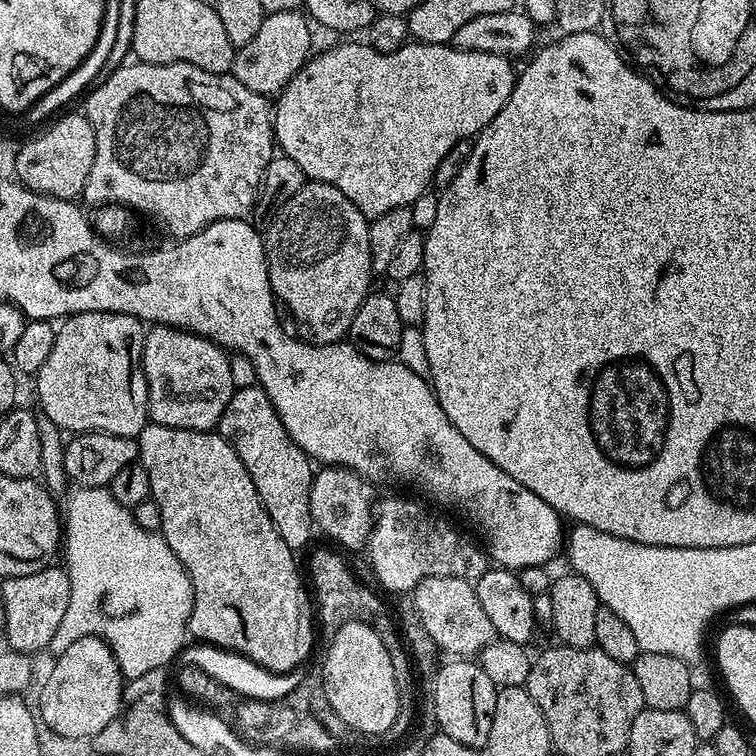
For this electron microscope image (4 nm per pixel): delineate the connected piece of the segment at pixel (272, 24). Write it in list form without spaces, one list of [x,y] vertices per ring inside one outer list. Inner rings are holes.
[[[300,10],[267,13],[262,26],[258,29],[258,34],[254,34],[254,38],[250,38],[250,42],[246,42],[246,46],[236,49],[236,57],[230,74],[238,82],[242,82],[242,86],[246,86],[246,90],[254,90],[254,94],[262,94],[269,98],[275,97],[284,91],[284,87],[292,81],[294,74],[298,74],[298,70],[303,64],[307,64],[313,55],[311,27],[313,28],[313,25],[310,23],[309,17]]]

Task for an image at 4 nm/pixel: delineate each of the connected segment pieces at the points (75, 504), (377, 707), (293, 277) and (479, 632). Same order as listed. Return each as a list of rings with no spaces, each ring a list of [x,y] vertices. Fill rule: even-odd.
[[[76,486],[67,493],[64,502],[65,504],[62,504],[62,528],[64,531],[62,556],[64,552],[65,562],[63,561],[63,563],[66,565],[66,571],[70,578],[70,606],[66,606],[66,615],[62,618],[57,632],[54,633],[54,638],[50,638],[47,651],[52,652],[53,657],[57,657],[62,654],[62,650],[66,650],[72,643],[78,642],[78,638],[97,636],[112,648],[112,653],[118,662],[125,681],[140,680],[143,676],[148,676],[151,672],[166,667],[172,659],[175,658],[176,660],[181,655],[188,636],[188,619],[192,613],[192,583],[188,577],[188,571],[182,566],[182,562],[178,562],[178,558],[172,553],[164,537],[159,532],[151,532],[150,530],[144,530],[142,526],[138,526],[133,509],[122,506],[122,502],[118,502],[118,498],[114,498],[108,488],[82,488]]]
[[[363,619],[348,620],[341,628],[333,631],[328,644],[328,653],[324,656],[324,670],[322,669],[322,695],[330,702],[334,714],[346,722],[360,736],[383,737],[394,726],[400,709],[398,698],[397,661],[388,652],[388,645],[384,643],[383,635],[375,632],[371,623]]]
[[[314,180],[306,182],[302,186],[302,190],[298,190],[298,194],[290,197],[281,206],[279,214],[273,216],[267,225],[267,228],[269,228],[264,236],[264,253],[266,254],[266,262],[268,263],[268,281],[272,287],[272,295],[276,297],[283,307],[284,304],[288,307],[289,314],[313,336],[309,336],[313,341],[319,342],[321,345],[335,344],[347,337],[350,330],[350,322],[354,322],[354,314],[358,314],[358,306],[362,306],[362,302],[370,295],[370,289],[373,287],[371,284],[372,279],[374,279],[374,273],[372,270],[372,259],[370,258],[369,223],[369,217],[363,216],[358,210],[358,206],[354,206],[354,202],[350,202],[350,198],[346,198],[346,194],[342,194],[342,190]]]
[[[453,576],[422,578],[422,582],[418,582],[418,586],[412,589],[410,599],[418,610],[418,618],[426,634],[434,638],[436,647],[441,653],[449,652],[447,654],[449,657],[475,657],[497,639],[494,626],[490,626],[490,618],[486,618],[486,613],[478,603],[476,585],[473,581]]]

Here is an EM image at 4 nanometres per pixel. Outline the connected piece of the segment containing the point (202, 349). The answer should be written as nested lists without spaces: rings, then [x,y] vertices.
[[[158,324],[145,331],[142,362],[148,383],[148,418],[151,423],[199,432],[215,429],[219,425],[234,391],[230,378],[230,356],[219,344],[207,336]]]

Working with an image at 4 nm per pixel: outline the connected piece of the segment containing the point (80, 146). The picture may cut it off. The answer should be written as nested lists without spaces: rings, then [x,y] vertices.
[[[79,111],[71,112],[57,115],[43,129],[45,132],[41,136],[23,141],[17,150],[15,179],[38,196],[70,201],[83,197],[86,178],[90,178],[90,166],[94,166],[96,139],[87,116]]]

